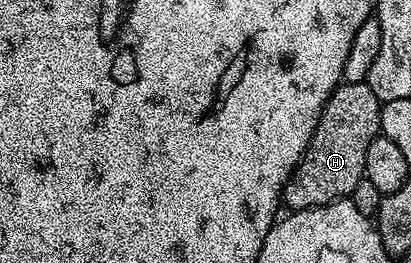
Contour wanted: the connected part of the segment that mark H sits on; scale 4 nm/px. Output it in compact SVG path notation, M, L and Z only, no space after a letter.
M342 82L332 91L332 97L325 104L318 126L310 138L308 149L284 187L282 200L285 205L289 204L287 207L291 211L301 212L351 197L354 186L364 179L366 150L370 142L381 135L381 103L366 82Z

